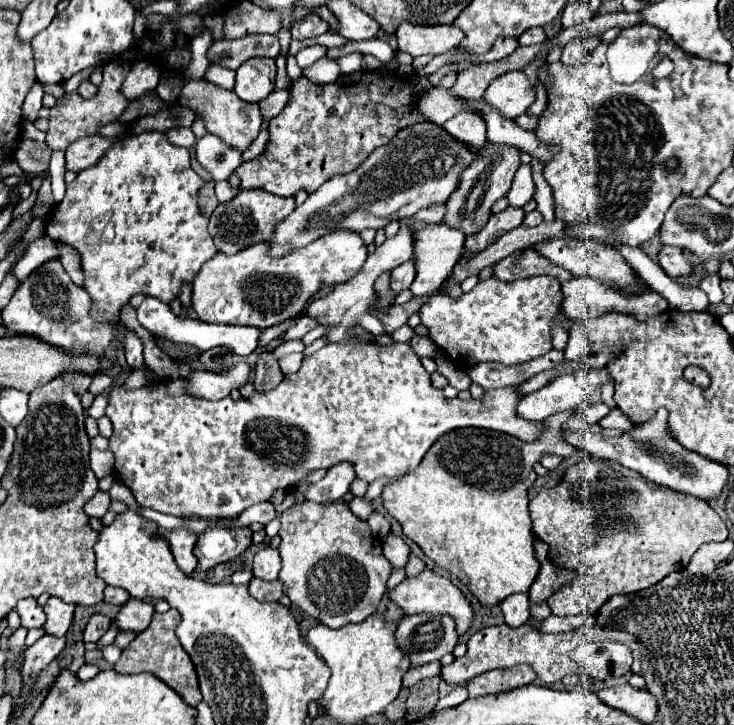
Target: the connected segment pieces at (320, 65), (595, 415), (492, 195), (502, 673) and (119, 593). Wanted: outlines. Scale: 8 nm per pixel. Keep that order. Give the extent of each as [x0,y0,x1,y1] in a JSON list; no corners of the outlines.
[[303,57,341,85],[585,403,611,423],[443,141,521,237],[467,665,537,697],[103,587,129,607]]

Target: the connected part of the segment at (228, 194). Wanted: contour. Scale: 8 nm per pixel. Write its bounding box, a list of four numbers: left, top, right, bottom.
[215,181,235,203]

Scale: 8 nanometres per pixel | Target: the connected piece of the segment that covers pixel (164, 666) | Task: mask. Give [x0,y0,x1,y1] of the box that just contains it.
[115,609,201,707]

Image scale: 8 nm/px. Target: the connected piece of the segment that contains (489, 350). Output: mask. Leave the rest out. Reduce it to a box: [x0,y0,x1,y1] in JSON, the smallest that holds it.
[419,277,561,365]

